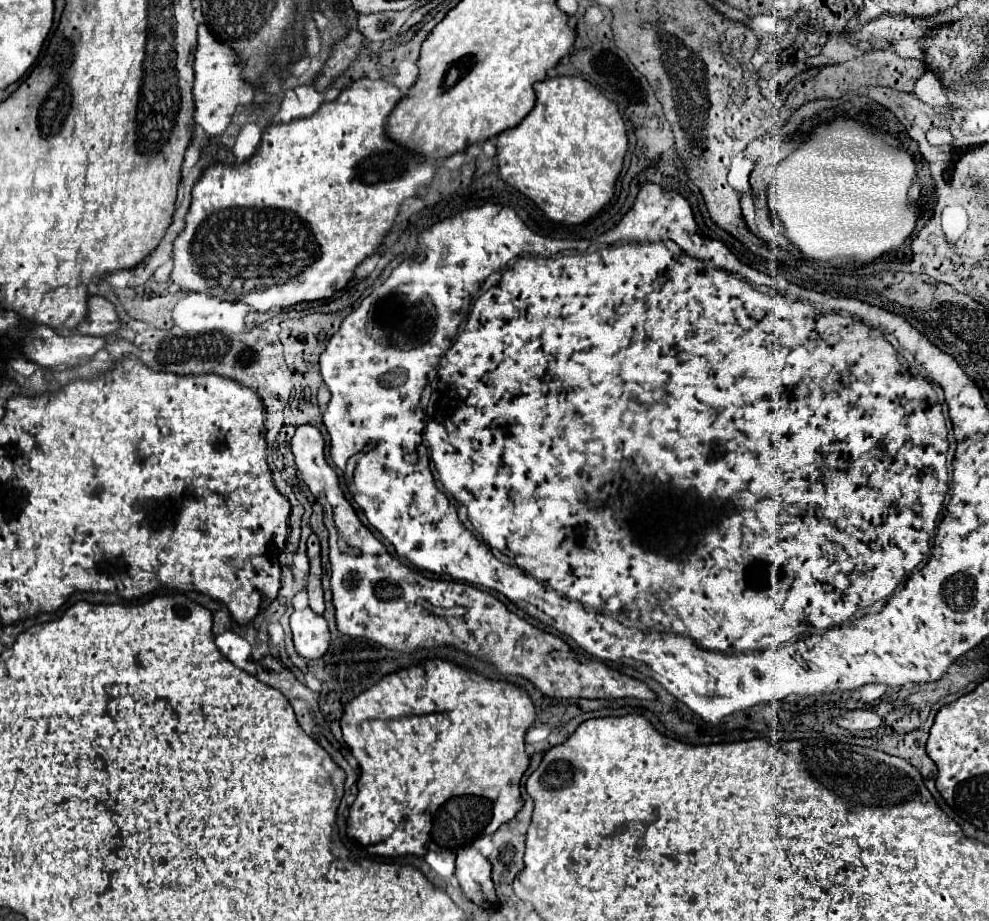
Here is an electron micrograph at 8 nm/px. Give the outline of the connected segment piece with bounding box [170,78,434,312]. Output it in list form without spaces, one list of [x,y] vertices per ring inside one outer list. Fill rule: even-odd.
[[[360,78],[354,84],[350,84],[348,88],[344,88],[334,102],[324,102],[312,116],[298,118],[288,124],[282,124],[282,122],[270,124],[262,134],[258,150],[246,162],[242,162],[242,164],[214,162],[212,166],[208,166],[192,188],[192,204],[186,214],[186,226],[178,234],[178,238],[174,240],[174,250],[172,250],[174,268],[172,268],[170,280],[176,282],[182,290],[202,292],[206,296],[214,296],[224,302],[244,302],[258,312],[280,310],[280,308],[294,306],[298,302],[312,302],[312,300],[320,300],[320,298],[330,298],[336,292],[340,292],[348,284],[348,280],[354,276],[354,268],[366,256],[370,256],[378,250],[382,238],[388,234],[388,230],[392,228],[392,224],[396,220],[400,204],[406,198],[416,196],[416,190],[420,186],[428,186],[434,178],[434,164],[432,162],[422,162],[420,158],[410,156],[402,146],[398,146],[396,142],[392,142],[386,136],[386,130],[384,130],[386,118],[400,98],[402,98],[402,94],[394,84],[388,84],[382,78],[380,80]]]

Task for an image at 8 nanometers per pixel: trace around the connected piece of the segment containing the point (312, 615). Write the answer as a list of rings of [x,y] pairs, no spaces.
[[[310,608],[294,610],[290,616],[292,638],[298,656],[306,660],[318,660],[330,648],[330,632],[326,620]]]

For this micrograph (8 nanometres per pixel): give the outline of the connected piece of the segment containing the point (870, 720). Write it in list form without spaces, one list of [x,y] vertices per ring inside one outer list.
[[[848,710],[844,714],[834,716],[832,722],[848,730],[874,730],[882,724],[882,718],[872,710]]]

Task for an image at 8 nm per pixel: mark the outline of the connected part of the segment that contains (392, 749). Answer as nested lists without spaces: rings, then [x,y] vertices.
[[[428,660],[420,666],[412,666],[412,668],[384,676],[384,680],[374,684],[364,694],[356,696],[356,700],[352,700],[352,704],[346,706],[342,722],[340,722],[342,732],[344,732],[344,740],[360,764],[358,796],[356,796],[354,804],[350,806],[350,814],[346,820],[346,824],[348,824],[346,836],[364,847],[369,855],[399,857],[406,855],[424,856],[426,852],[438,850],[438,848],[458,852],[460,848],[468,846],[474,838],[494,834],[502,824],[512,820],[524,804],[522,796],[520,796],[520,778],[530,764],[530,758],[524,750],[524,734],[532,726],[534,718],[536,718],[534,704],[520,686],[510,684],[510,682],[488,680],[472,670],[460,668],[460,666],[450,664],[446,660]]]

